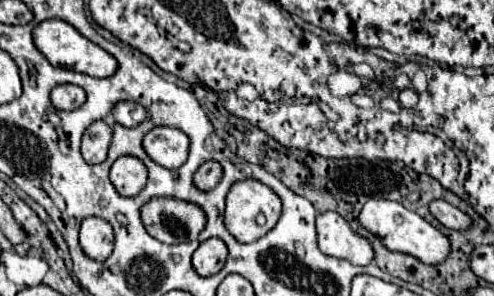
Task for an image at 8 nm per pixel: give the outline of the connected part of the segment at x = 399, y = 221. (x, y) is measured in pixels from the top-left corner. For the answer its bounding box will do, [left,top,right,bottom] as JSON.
[359,199,451,265]

